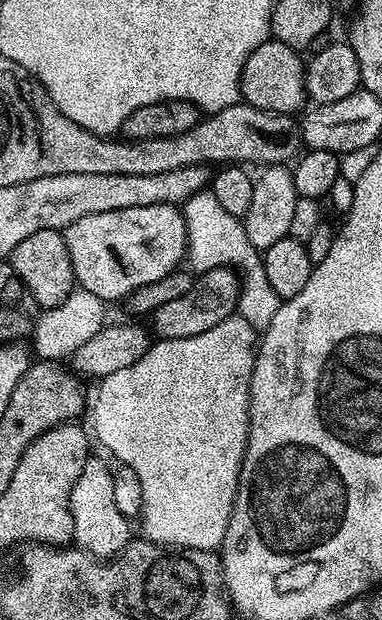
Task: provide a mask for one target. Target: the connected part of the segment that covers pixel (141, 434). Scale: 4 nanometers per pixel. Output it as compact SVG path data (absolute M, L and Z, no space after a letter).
M239 313L229 315L221 324L209 328L209 332L201 332L201 336L185 336L184 338L160 337L152 341L150 348L137 360L137 364L129 364L129 368L117 368L113 376L102 379L98 383L99 391L93 394L95 411L91 418L95 421L95 434L99 442L112 454L116 463L133 468L137 472L137 480L141 480L141 523L142 537L148 542L156 542L162 546L176 548L197 548L198 550L218 551L223 544L223 537L229 528L229 516L233 510L233 500L237 496L237 484L241 464L247 447L249 436L249 408L251 407L251 377L255 367L255 351L257 349L257 332L249 320Z

